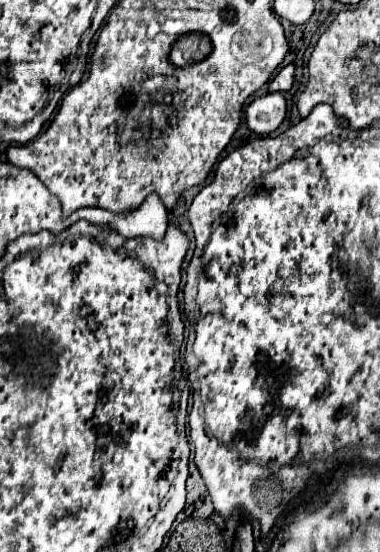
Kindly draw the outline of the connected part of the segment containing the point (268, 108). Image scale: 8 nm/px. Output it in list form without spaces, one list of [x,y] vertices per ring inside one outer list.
[[[281,93],[263,95],[245,109],[247,127],[257,135],[267,135],[281,125],[281,121],[285,119],[285,111],[285,99]]]

